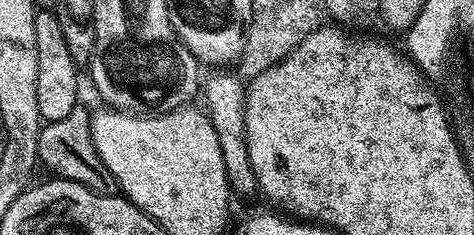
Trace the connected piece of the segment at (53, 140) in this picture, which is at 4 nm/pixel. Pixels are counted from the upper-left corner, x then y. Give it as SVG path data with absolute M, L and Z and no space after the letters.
M77 104L67 116L62 116L62 120L44 122L41 125L36 157L39 165L49 170L47 172L49 175L82 184L96 194L115 195L117 193L118 187L110 168L102 164L94 148L92 114L84 104Z

